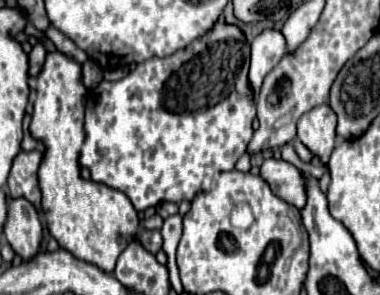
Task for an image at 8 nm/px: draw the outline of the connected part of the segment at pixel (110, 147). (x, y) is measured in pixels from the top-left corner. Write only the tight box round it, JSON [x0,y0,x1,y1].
[79,23,255,211]

